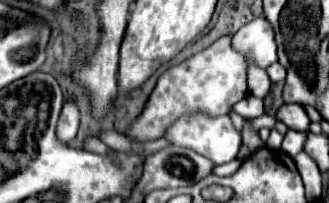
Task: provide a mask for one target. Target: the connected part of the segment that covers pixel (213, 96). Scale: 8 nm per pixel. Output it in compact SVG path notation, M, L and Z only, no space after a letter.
M223 36L213 42L203 52L191 56L183 64L169 68L151 92L143 114L127 130L133 140L155 140L165 134L165 130L181 116L189 112L207 112L213 116L227 114L233 104L247 96L247 72L245 60L231 48L231 36Z

